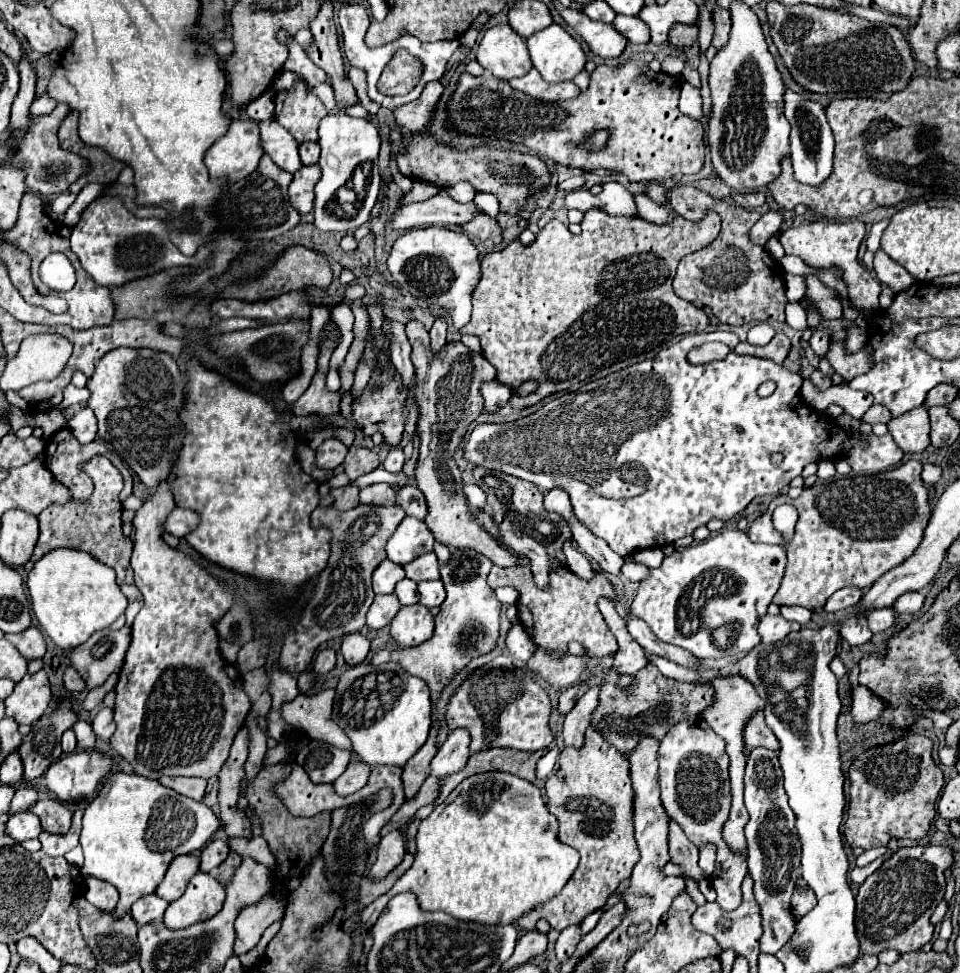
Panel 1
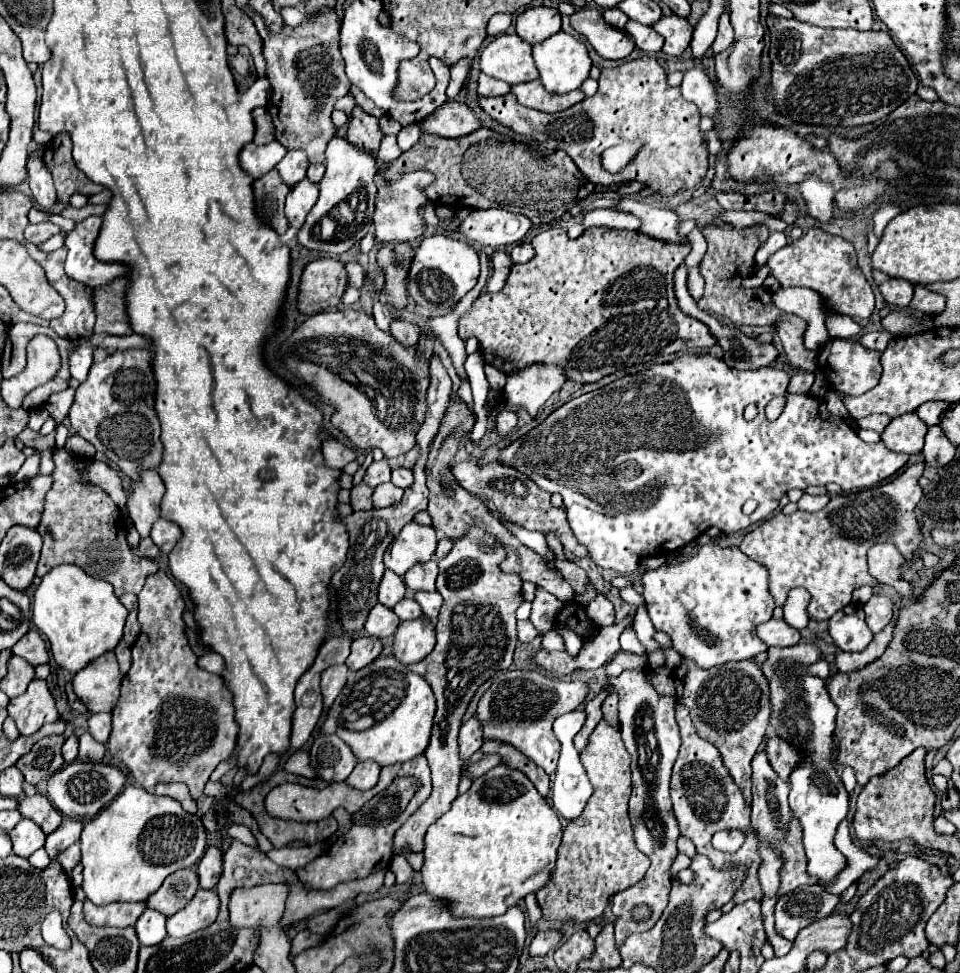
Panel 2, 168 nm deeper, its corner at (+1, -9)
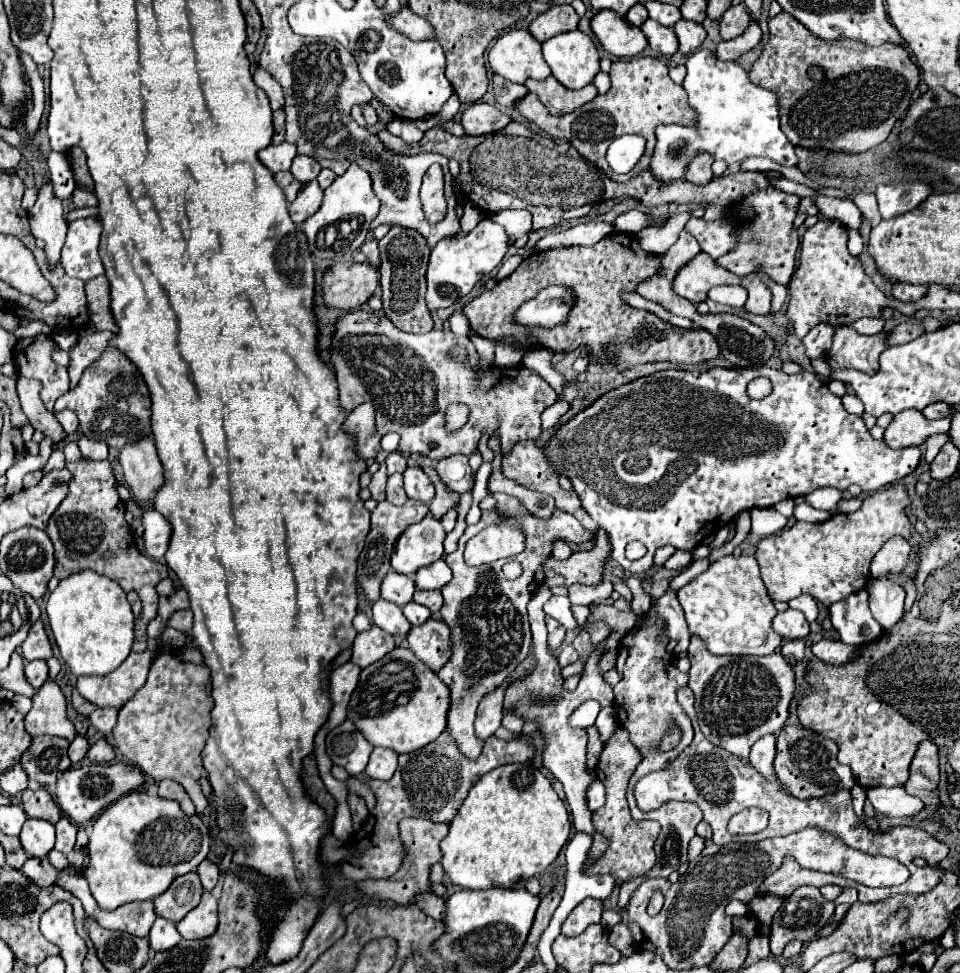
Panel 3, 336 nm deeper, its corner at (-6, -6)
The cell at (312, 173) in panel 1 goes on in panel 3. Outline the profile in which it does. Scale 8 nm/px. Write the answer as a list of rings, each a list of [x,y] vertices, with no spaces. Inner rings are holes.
[[[310,181],[306,183],[298,197],[288,205],[288,213],[290,213],[290,219],[294,223],[302,223],[304,219],[312,217],[316,213],[316,209],[320,207],[322,203],[322,189],[318,185],[318,181]]]

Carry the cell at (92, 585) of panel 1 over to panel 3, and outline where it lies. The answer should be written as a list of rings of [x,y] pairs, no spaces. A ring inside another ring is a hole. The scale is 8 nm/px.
[[[74,573],[72,577],[66,577],[50,593],[46,613],[50,617],[50,627],[52,627],[56,645],[60,649],[60,655],[76,677],[80,677],[80,675],[106,675],[106,673],[114,671],[118,665],[122,665],[124,659],[132,651],[132,643],[134,643],[134,615],[132,615],[132,609],[128,605],[126,593],[120,589],[120,585],[116,585],[116,581],[112,581],[104,575]]]

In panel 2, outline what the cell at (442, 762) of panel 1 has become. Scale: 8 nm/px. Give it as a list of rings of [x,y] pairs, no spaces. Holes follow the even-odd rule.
[[[469,718],[457,736],[457,744],[459,744],[459,758],[463,760],[463,764],[467,764],[467,760],[471,758],[471,754],[475,754],[481,744],[483,744],[483,732],[481,732],[481,724],[477,722],[477,718]]]

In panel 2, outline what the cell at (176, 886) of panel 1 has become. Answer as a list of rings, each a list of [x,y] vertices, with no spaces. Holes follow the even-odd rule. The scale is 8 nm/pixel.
[[[181,868],[165,878],[161,888],[153,892],[147,900],[147,908],[159,910],[165,916],[173,916],[179,908],[183,908],[197,892],[199,876],[195,868]]]

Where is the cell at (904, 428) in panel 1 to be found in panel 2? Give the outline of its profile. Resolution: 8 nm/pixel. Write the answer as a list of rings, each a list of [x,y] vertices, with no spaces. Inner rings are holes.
[[[913,412],[913,414],[893,418],[885,428],[881,440],[893,452],[903,452],[911,456],[923,450],[925,432],[927,432],[927,424]]]

